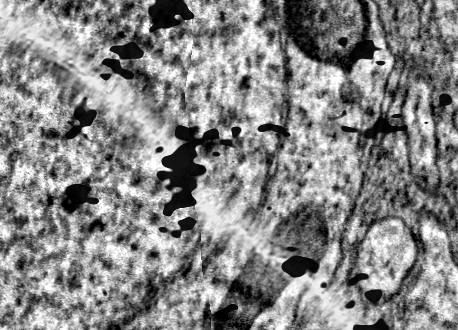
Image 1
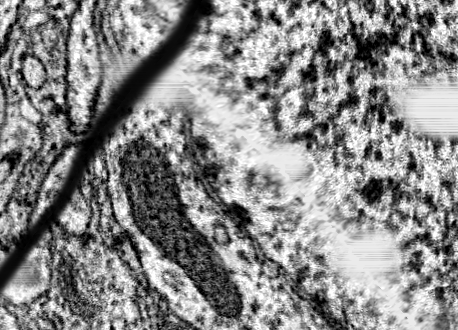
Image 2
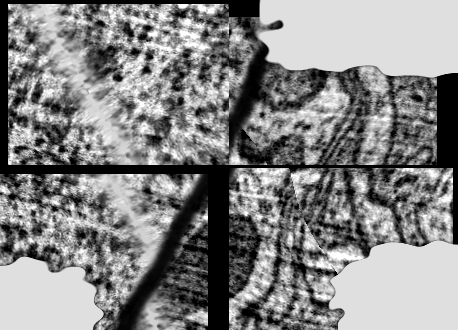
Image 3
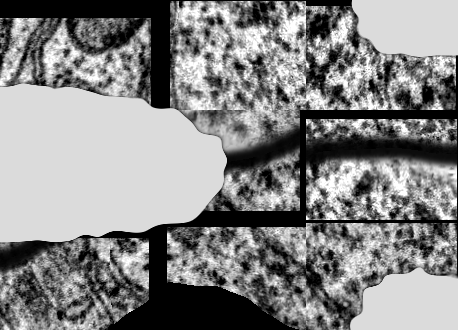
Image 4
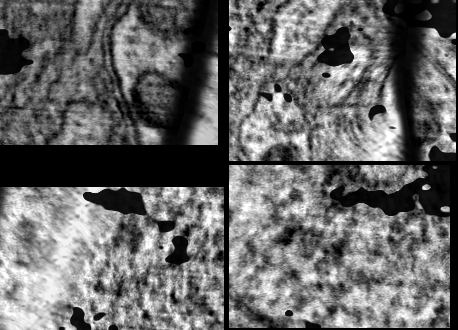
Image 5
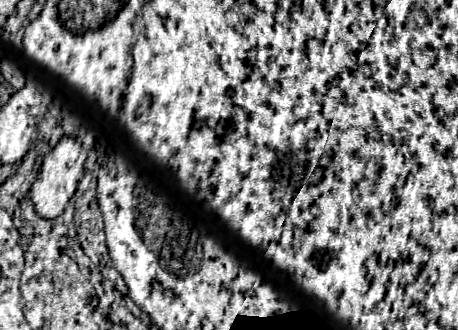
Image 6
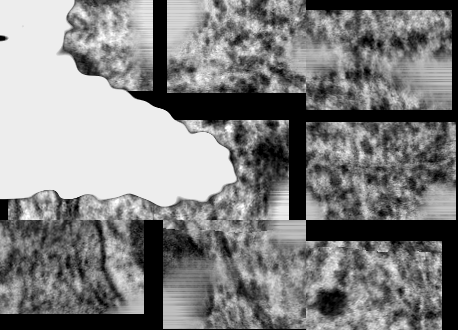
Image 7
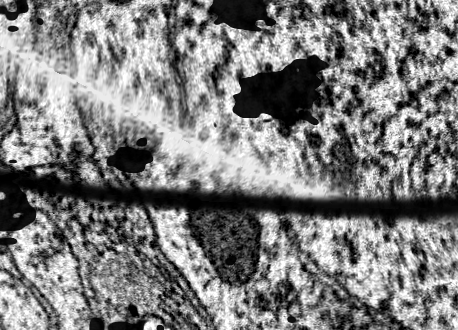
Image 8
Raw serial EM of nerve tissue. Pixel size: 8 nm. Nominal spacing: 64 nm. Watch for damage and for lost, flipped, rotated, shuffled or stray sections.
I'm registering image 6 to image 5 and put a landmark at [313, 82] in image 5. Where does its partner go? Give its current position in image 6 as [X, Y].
[29, 196]

